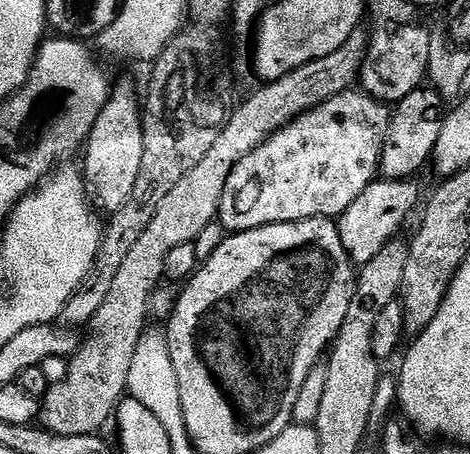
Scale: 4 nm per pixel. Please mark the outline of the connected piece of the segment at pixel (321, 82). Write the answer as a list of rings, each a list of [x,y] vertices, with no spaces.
[[[359,31],[350,34],[334,54],[326,54],[326,58],[318,58],[310,61],[304,68],[294,70],[282,78],[265,83],[264,88],[257,90],[253,96],[248,96],[244,101],[235,105],[234,111],[229,116],[222,134],[218,134],[218,139],[214,146],[210,146],[206,158],[166,194],[166,199],[158,206],[158,214],[150,221],[150,226],[146,226],[146,231],[138,238],[138,243],[130,249],[130,254],[122,262],[118,269],[118,274],[114,277],[114,282],[110,289],[110,294],[106,294],[106,302],[102,302],[98,314],[92,319],[90,331],[92,333],[83,337],[82,343],[76,349],[76,353],[68,360],[68,376],[64,381],[49,387],[48,393],[40,405],[39,423],[54,434],[97,434],[104,423],[111,421],[116,415],[116,407],[120,401],[125,399],[128,392],[128,380],[130,379],[130,366],[134,362],[136,347],[141,338],[144,337],[146,325],[144,319],[149,319],[152,295],[161,287],[160,280],[165,279],[164,267],[166,266],[166,254],[174,250],[174,246],[191,244],[217,219],[216,207],[220,205],[220,195],[224,189],[226,178],[230,178],[230,170],[246,154],[250,154],[262,142],[266,142],[280,128],[284,128],[294,118],[298,118],[303,112],[308,112],[311,108],[317,108],[322,102],[334,98],[338,94],[349,91],[357,83],[360,69],[364,63],[364,57],[368,55],[368,44],[365,37]]]

